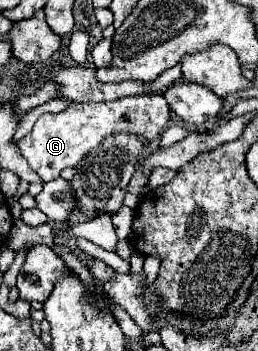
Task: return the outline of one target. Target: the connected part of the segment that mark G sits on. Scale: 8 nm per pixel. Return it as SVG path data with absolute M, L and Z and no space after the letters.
M128 96L112 102L70 104L60 114L42 114L32 132L18 142L20 154L44 182L60 176L64 168L76 168L82 158L98 148L108 136L128 132L142 138L144 144L156 140L170 118L170 106L164 96Z

